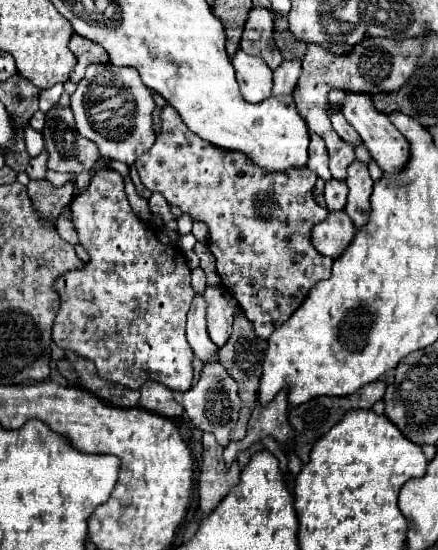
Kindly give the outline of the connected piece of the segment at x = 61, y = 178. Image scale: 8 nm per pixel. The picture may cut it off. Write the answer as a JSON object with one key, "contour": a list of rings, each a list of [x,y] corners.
{"contour":[[[47,172],[46,179],[55,187],[60,188],[68,181],[76,182],[76,175],[69,173]]]}

